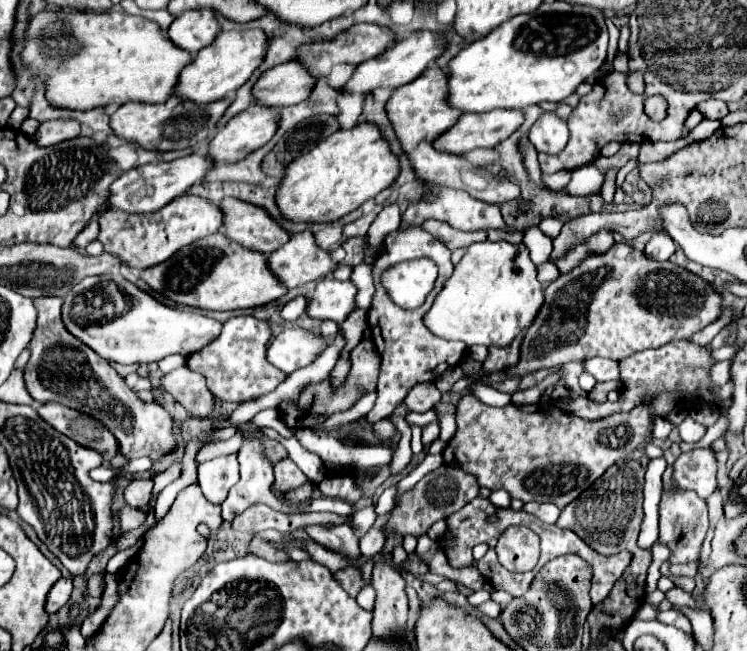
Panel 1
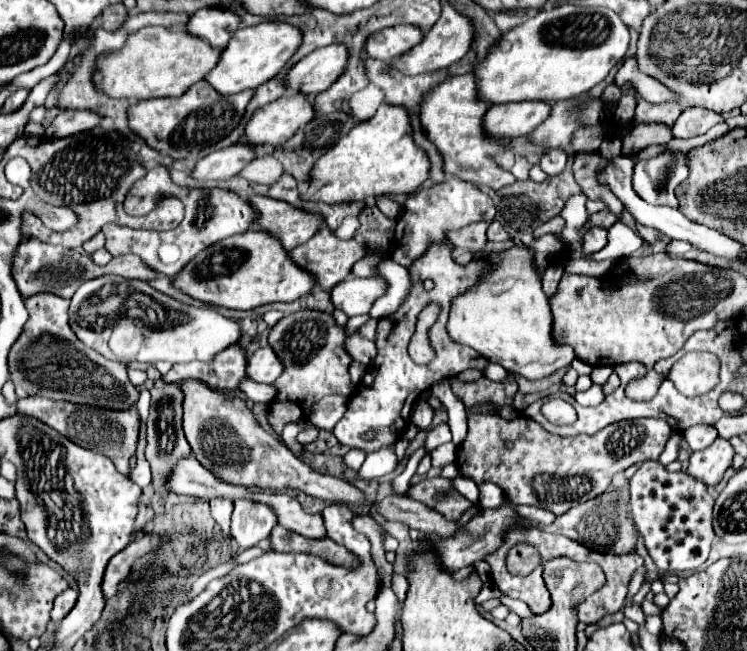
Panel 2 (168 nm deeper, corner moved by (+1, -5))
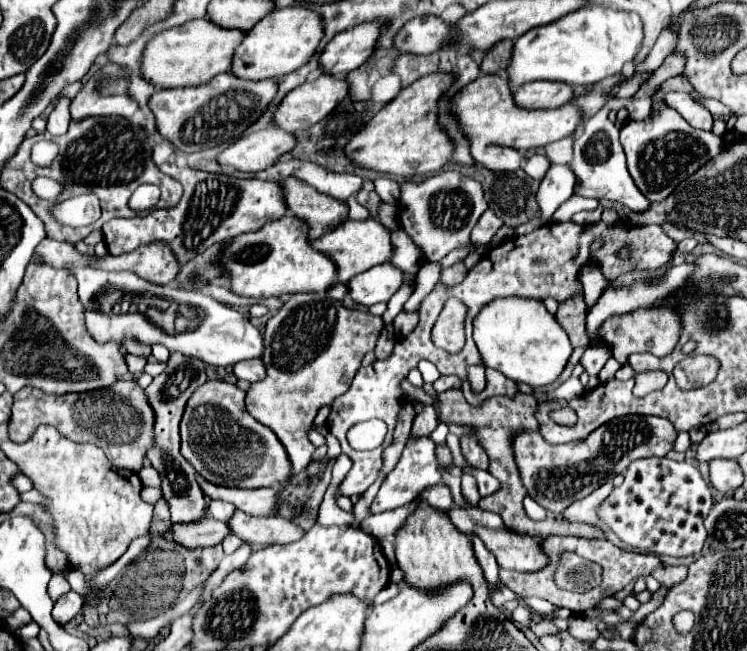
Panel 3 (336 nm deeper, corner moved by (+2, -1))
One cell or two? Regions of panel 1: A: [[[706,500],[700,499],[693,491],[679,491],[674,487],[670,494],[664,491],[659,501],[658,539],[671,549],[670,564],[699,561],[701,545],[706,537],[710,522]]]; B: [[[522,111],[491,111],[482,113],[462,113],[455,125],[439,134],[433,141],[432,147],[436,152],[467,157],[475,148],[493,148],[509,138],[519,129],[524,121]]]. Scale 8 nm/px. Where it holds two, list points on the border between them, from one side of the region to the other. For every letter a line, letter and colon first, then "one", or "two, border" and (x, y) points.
A: one
B: one

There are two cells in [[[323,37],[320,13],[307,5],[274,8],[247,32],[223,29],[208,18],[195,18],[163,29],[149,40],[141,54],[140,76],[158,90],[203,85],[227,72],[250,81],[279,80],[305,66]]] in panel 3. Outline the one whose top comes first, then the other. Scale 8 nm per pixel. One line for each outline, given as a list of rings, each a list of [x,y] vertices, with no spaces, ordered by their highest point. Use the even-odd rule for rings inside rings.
[[[295,5],[275,9],[266,17],[260,19],[252,29],[244,32],[244,37],[238,45],[238,49],[233,54],[232,63],[229,73],[238,78],[244,78],[250,81],[262,81],[263,79],[279,80],[284,75],[296,71],[308,63],[309,58],[316,53],[320,40],[324,37],[324,22],[320,13],[316,13],[307,5]]]
[[[195,18],[163,29],[149,40],[142,51],[140,76],[156,89],[203,85],[213,77],[230,71],[232,58],[244,37],[240,29],[223,29],[208,18]]]

